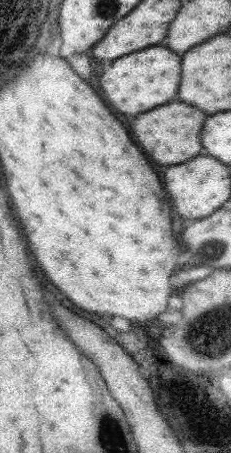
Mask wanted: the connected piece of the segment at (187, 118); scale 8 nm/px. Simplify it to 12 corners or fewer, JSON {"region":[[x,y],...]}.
{"region":[[175,101],[131,125],[141,149],[161,165],[204,153],[207,115]]}

